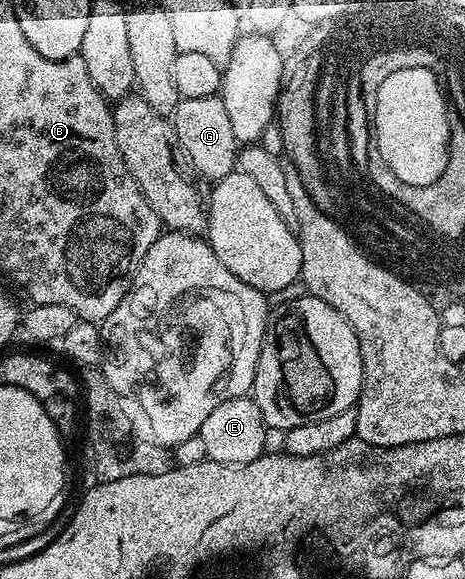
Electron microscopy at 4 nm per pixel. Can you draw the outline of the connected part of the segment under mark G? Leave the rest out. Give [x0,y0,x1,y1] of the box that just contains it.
[172,95,240,182]

